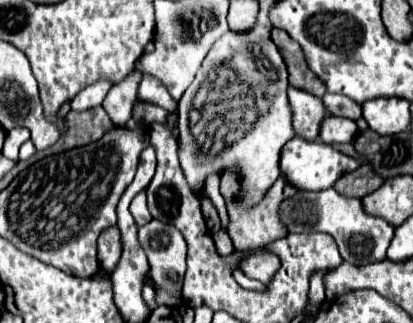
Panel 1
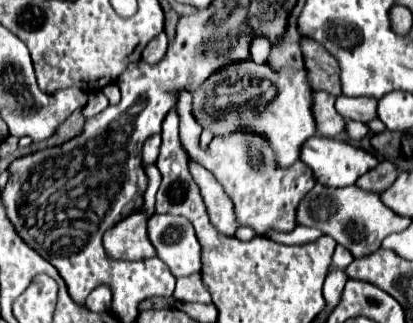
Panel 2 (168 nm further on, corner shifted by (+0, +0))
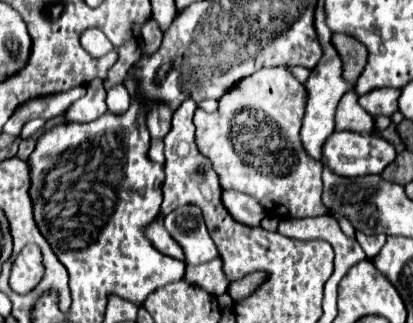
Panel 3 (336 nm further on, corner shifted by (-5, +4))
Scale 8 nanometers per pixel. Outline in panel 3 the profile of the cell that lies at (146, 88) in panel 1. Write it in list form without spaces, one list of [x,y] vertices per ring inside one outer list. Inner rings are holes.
[[[288,66],[266,68],[254,72],[252,76],[242,78],[236,82],[220,100],[214,112],[196,110],[194,124],[196,124],[196,144],[200,152],[208,156],[220,176],[220,184],[224,190],[240,190],[244,194],[254,196],[268,216],[278,218],[308,218],[308,216],[324,216],[328,208],[322,202],[322,162],[310,158],[300,144],[300,128],[304,118],[306,106],[306,90],[300,84]]]

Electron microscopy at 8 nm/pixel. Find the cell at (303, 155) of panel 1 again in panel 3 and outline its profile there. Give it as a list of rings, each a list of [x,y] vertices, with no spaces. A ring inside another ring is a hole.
[[[334,132],[324,144],[326,164],[346,178],[380,174],[394,158],[394,146],[378,134]]]

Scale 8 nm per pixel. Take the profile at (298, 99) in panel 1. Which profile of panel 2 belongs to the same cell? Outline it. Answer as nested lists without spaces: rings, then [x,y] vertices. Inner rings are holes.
[[[313,92],[313,118],[315,118],[315,128],[319,136],[325,138],[335,138],[343,134],[345,118],[339,116],[339,112],[333,106],[335,98],[327,92]]]

